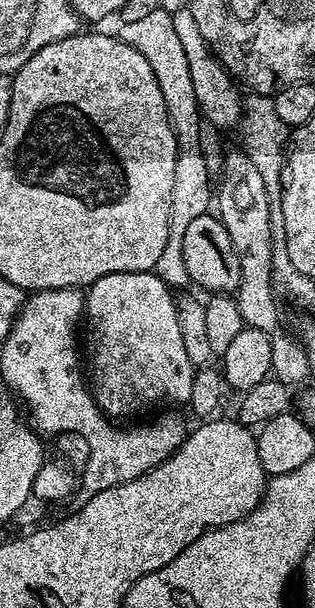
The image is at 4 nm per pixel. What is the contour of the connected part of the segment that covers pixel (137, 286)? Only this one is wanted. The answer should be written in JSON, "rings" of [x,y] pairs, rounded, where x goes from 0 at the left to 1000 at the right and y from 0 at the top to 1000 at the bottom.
{"rings":[[[371,447],[321,454],[270,477],[270,543],[289,574],[283,640],[314,673],[356,691],[403,691],[463,674],[543,671],[552,661],[600,663],[622,604],[610,602],[575,561],[575,533],[562,533],[562,490],[540,470],[489,447]]]}

